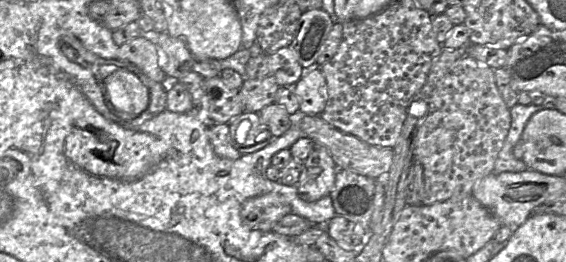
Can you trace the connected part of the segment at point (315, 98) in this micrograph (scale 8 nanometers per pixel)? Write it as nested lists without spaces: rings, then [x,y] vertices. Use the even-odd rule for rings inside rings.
[[[319,68],[305,69],[304,75],[293,86],[299,98],[299,111],[307,115],[320,115],[327,101],[327,85]]]

